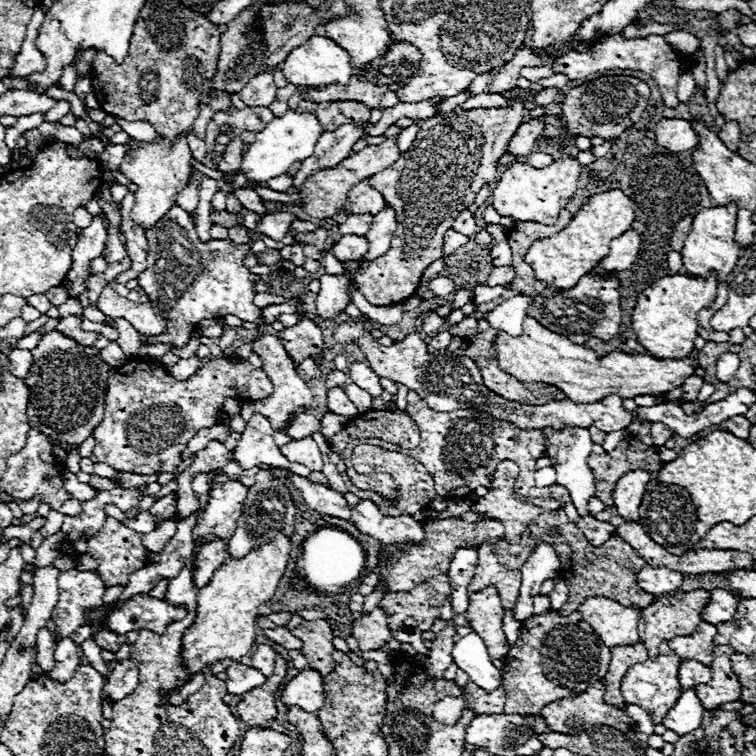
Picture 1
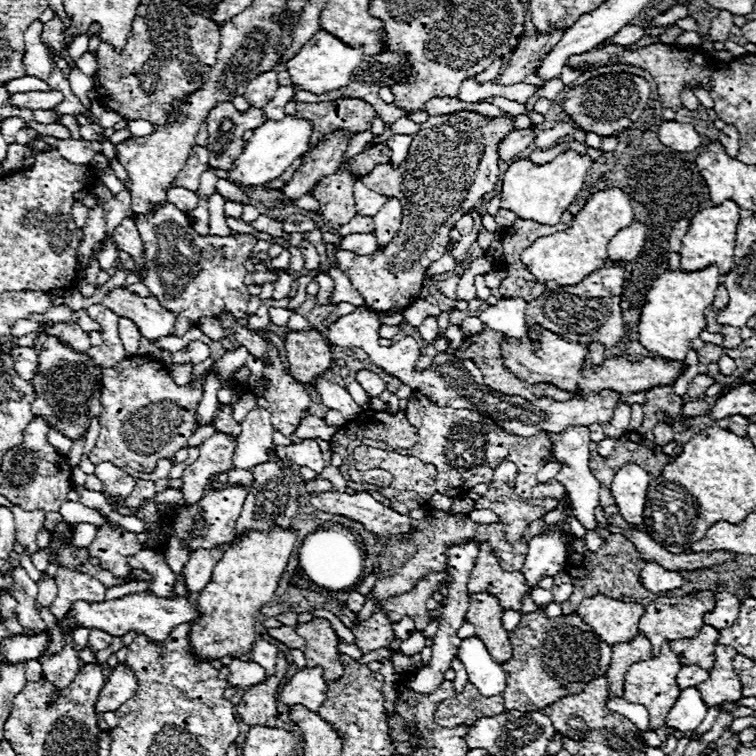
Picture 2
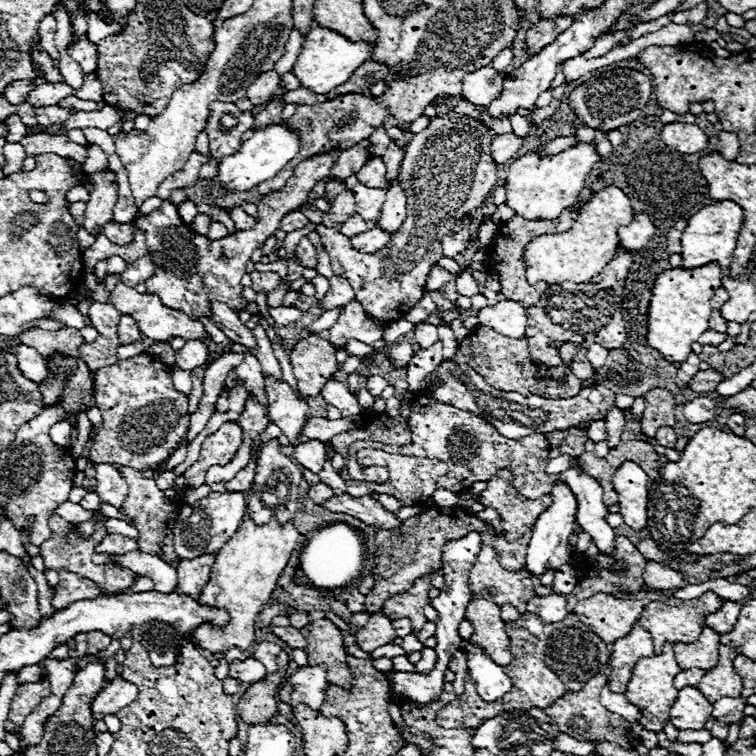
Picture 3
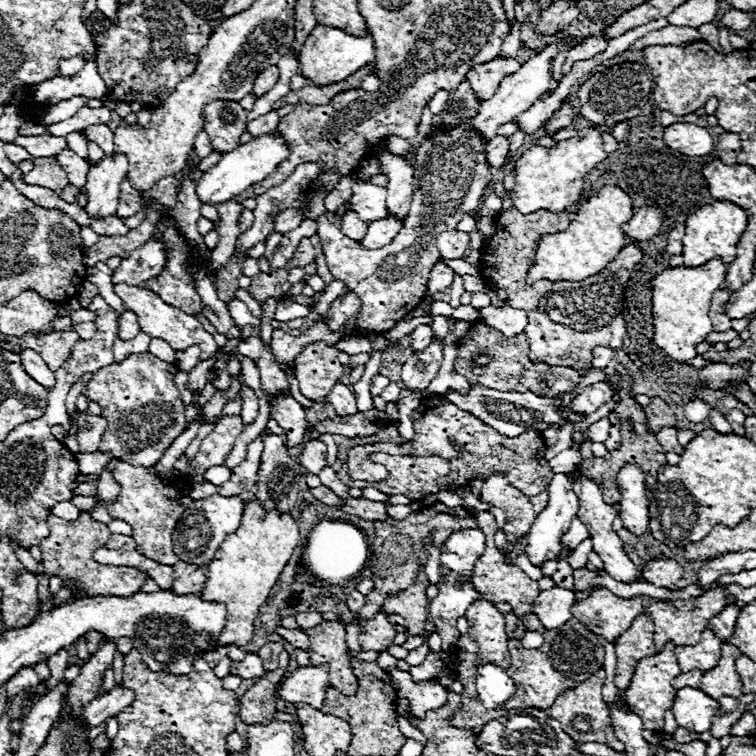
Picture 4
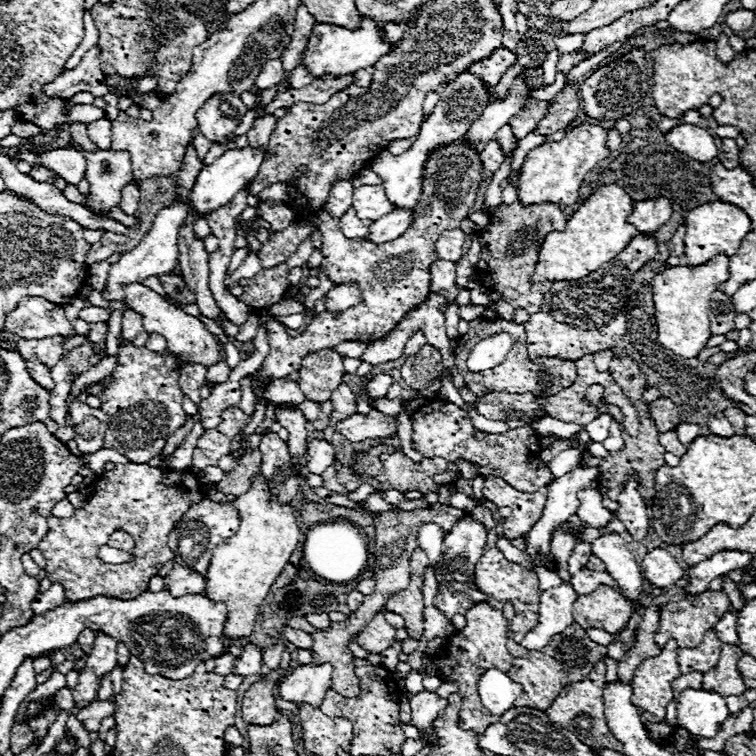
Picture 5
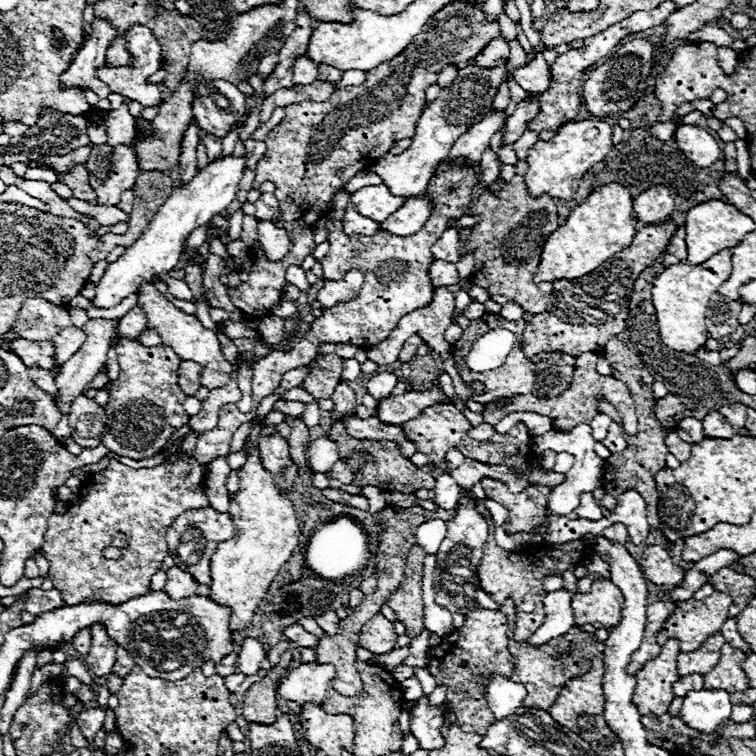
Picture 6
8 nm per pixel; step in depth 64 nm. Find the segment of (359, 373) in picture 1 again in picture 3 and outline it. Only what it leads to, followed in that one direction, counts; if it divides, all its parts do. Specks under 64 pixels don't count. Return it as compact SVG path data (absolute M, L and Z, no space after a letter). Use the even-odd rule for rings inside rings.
M368 376L366 378L366 390L372 394L372 396L380 396L380 392L388 386L388 382L382 378L382 376Z

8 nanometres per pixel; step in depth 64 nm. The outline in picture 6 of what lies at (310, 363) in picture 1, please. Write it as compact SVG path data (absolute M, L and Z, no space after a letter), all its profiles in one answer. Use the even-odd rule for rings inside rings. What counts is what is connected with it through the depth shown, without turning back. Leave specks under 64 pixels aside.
M340 382L340 384L336 386L336 390L334 390L334 394L332 394L330 398L332 398L332 402L334 402L332 422L342 420L342 418L346 418L346 416L354 414L356 406L358 406L354 390L352 390L348 384L344 384L344 382Z

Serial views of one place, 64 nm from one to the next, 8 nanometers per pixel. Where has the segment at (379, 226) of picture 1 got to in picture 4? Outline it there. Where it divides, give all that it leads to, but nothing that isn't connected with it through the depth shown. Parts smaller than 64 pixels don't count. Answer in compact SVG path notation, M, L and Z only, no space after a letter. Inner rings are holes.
M382 152L378 158L382 162L382 172L388 174L388 214L404 220L412 202L414 168L404 156L394 156L390 152Z

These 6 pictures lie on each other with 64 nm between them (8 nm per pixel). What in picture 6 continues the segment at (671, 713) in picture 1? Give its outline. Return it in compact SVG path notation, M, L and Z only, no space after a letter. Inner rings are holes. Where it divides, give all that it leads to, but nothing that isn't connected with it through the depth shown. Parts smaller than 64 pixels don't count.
M692 690L682 698L680 720L692 730L712 734L732 712L730 694L724 690Z

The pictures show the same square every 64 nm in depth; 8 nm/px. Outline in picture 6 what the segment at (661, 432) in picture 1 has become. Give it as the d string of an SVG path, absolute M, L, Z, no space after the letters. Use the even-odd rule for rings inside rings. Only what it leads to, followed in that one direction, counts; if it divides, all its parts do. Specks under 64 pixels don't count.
M668 432L664 436L664 444L668 446L668 452L674 454L680 462L684 462L690 456L690 444L684 442L684 440L680 440L676 432Z

